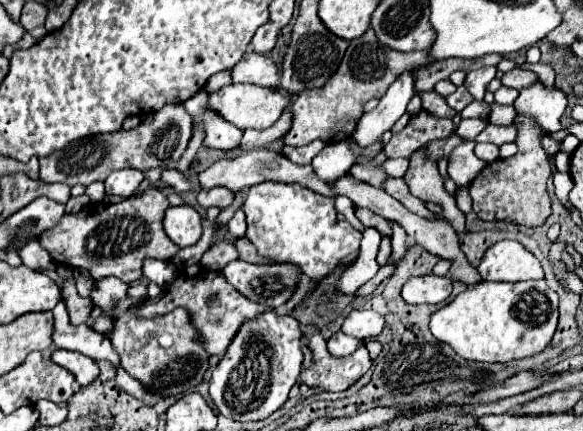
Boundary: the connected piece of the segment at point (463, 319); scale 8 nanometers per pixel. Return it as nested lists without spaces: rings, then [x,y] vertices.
[[[481,280],[433,312],[429,328],[437,340],[449,344],[465,360],[509,362],[541,352],[555,334],[557,316],[557,294],[545,284],[545,280]]]

